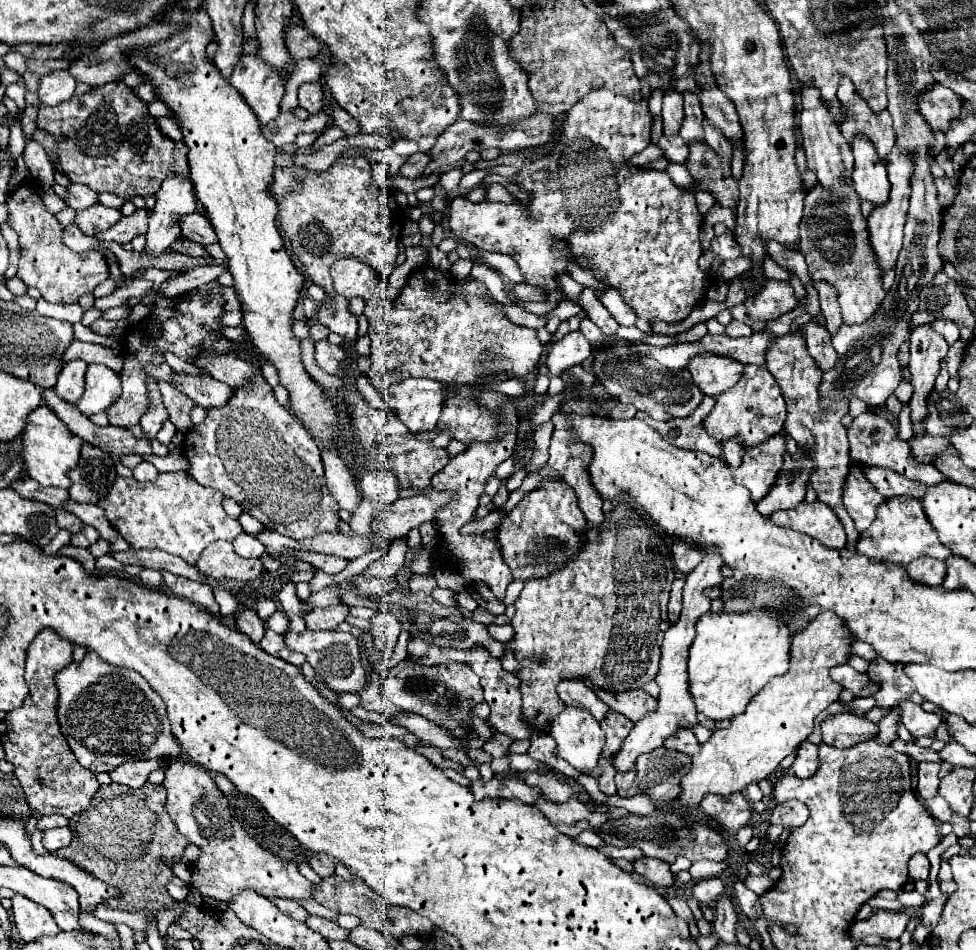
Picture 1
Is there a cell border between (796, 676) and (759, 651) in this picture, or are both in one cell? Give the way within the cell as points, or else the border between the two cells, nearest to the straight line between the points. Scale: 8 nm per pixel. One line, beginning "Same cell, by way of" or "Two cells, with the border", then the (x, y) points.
Two cells, with the border (746, 708), (751, 699), (756, 694), (759, 694), (760, 690), (768, 682), (771, 682), (776, 676), (784, 675), (789, 670), (791, 637)

